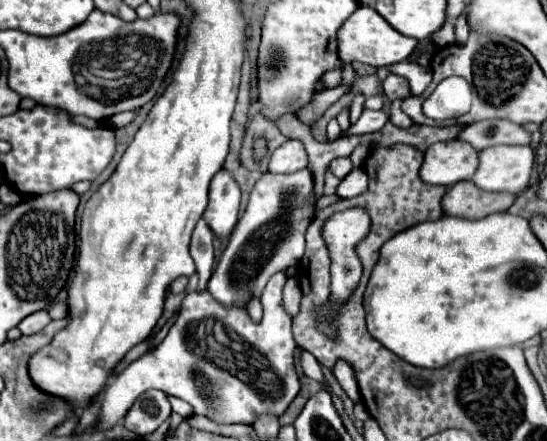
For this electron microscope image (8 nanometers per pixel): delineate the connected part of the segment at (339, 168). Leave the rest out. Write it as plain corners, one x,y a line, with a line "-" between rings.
338,157
330,163
330,171
338,177
338,179
344,179
350,171
352,171
352,161
348,157

